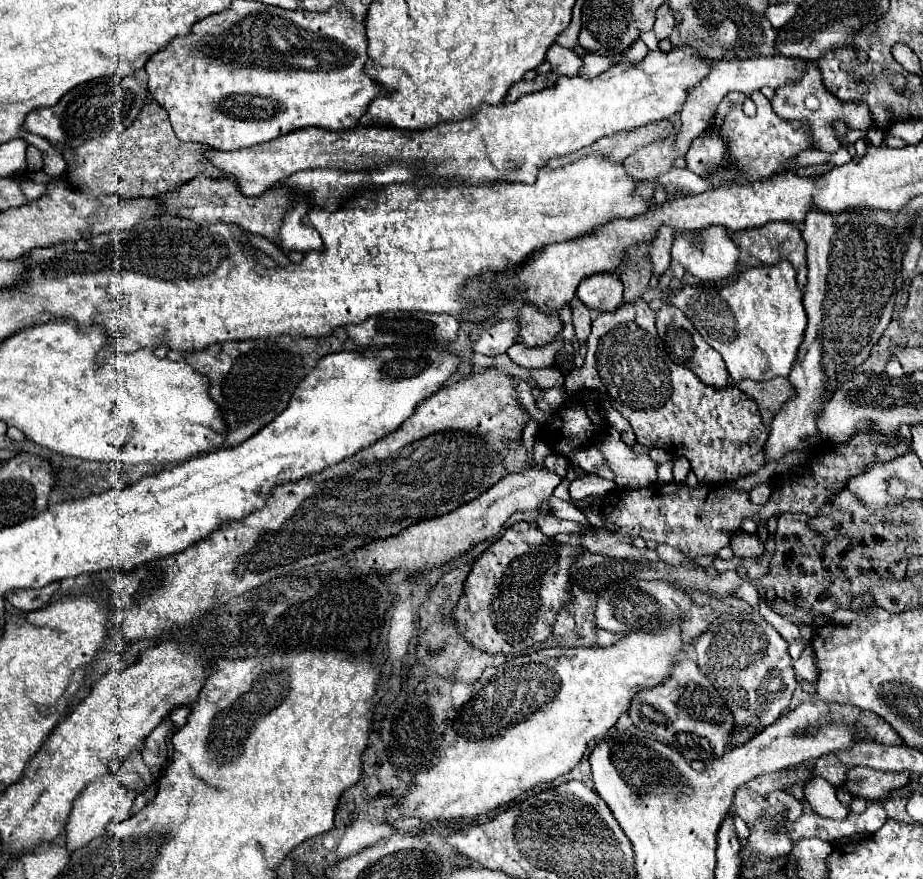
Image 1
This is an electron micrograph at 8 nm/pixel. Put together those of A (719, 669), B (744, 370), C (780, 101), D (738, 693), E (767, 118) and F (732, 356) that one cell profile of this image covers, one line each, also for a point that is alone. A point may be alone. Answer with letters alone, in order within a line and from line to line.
A D
B F
C
E

